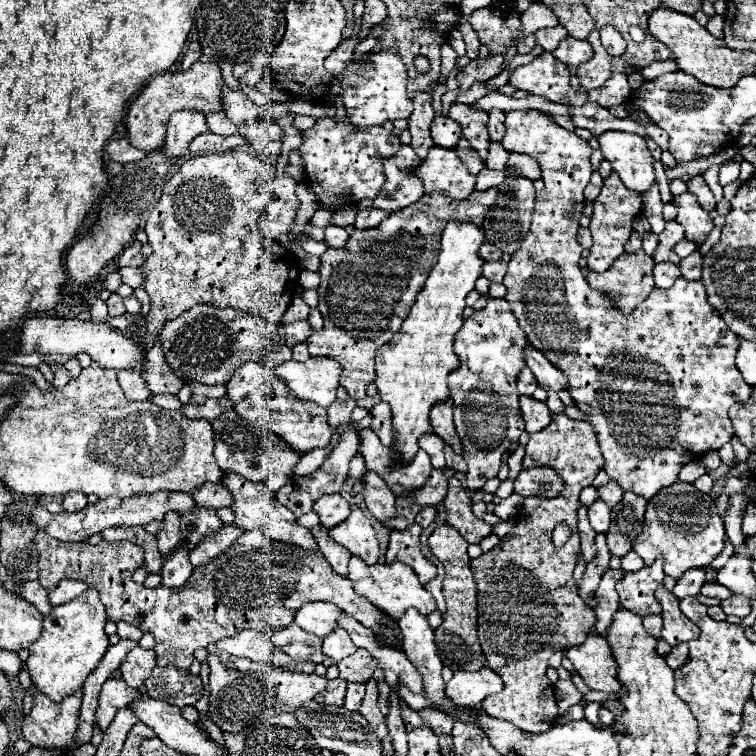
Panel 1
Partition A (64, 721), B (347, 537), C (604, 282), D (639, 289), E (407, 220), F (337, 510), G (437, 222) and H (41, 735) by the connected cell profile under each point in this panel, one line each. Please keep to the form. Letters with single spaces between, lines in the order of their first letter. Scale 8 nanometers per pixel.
A H
B
C D
E G
F

